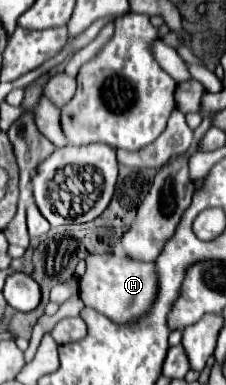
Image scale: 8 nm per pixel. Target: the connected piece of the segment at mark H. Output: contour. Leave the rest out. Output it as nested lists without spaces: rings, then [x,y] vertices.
[[[90,254],[86,258],[86,274],[80,278],[80,298],[88,308],[108,316],[116,324],[128,324],[128,320],[140,320],[152,300],[156,300],[156,264],[128,260],[122,254]]]

